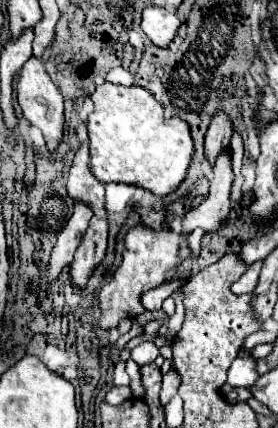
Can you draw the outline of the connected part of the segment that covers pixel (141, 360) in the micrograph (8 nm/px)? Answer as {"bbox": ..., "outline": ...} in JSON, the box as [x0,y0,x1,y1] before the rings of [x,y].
{"bbox":[130,340,158,366],"outline":[[[150,340],[140,342],[138,346],[134,346],[134,348],[130,350],[130,358],[132,358],[138,366],[150,364],[150,362],[154,362],[154,360],[158,358],[158,348],[156,348],[154,342],[150,342]]]}

